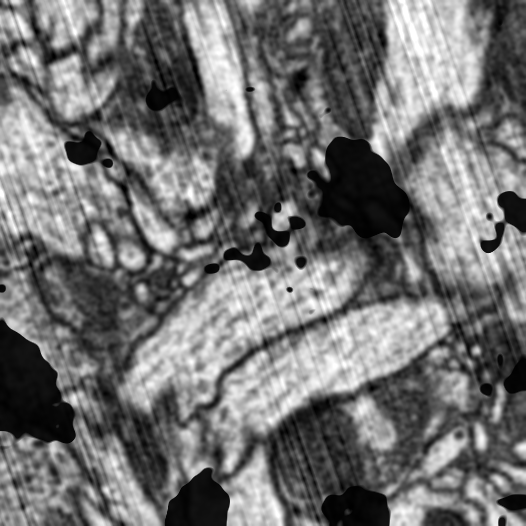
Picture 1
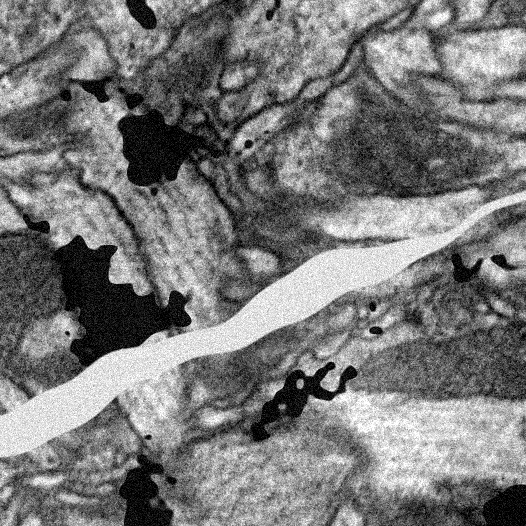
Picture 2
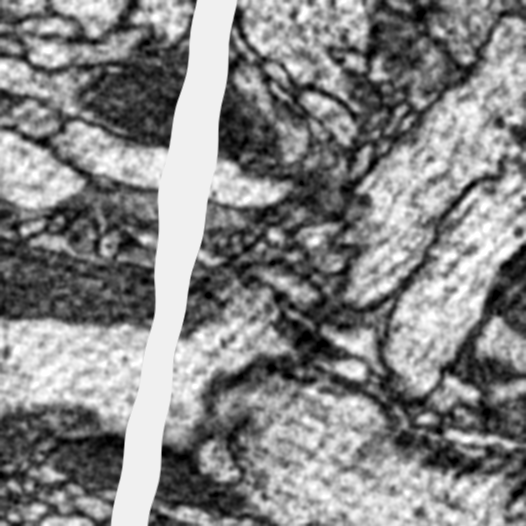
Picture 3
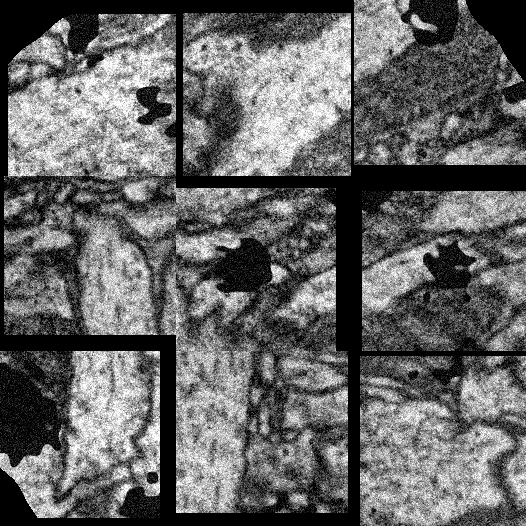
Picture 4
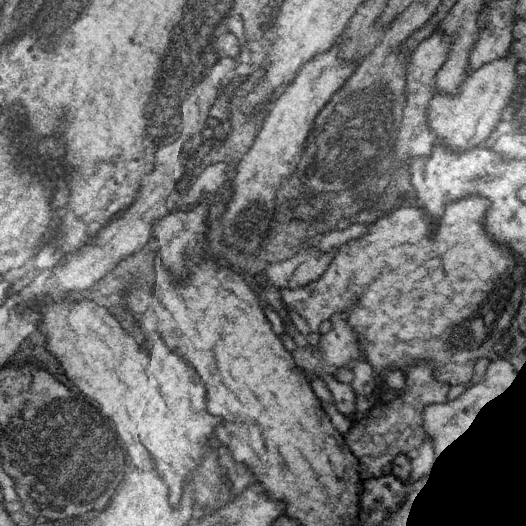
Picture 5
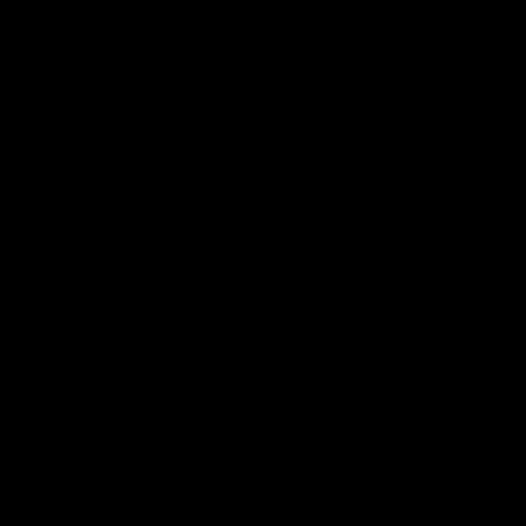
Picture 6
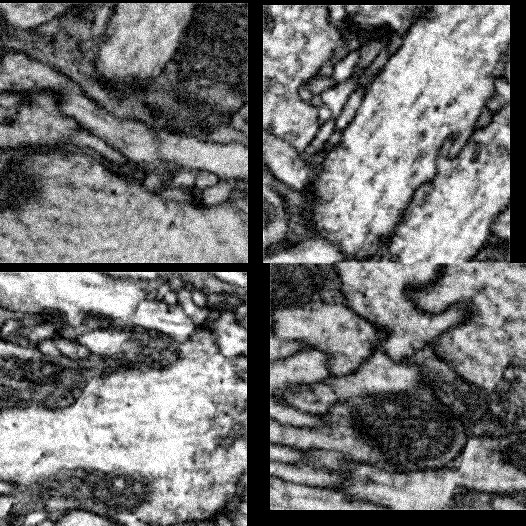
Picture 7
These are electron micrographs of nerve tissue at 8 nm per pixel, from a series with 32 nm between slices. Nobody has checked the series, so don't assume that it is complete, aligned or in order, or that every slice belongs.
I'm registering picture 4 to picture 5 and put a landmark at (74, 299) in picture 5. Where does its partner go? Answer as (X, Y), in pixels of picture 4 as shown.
(128, 242)

